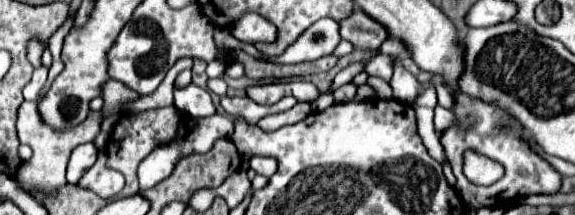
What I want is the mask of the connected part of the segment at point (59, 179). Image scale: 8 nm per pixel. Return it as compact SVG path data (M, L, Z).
M36 67L34 69L30 82L23 89L24 103L20 105L18 109L18 123L16 123L16 129L18 129L18 139L20 143L26 143L32 147L34 155L28 163L22 163L20 171L18 171L18 187L24 189L24 191L30 191L30 189L40 189L44 193L48 191L54 191L58 187L62 187L66 183L66 168L68 159L70 159L70 153L74 147L78 147L80 143L86 143L86 141L94 141L94 137L100 133L100 117L102 117L102 111L90 111L88 117L82 121L82 125L78 123L76 127L68 127L68 129L54 129L50 127L48 123L42 121L40 113L38 113L38 94L40 88L42 88L48 77L48 69L46 67Z

